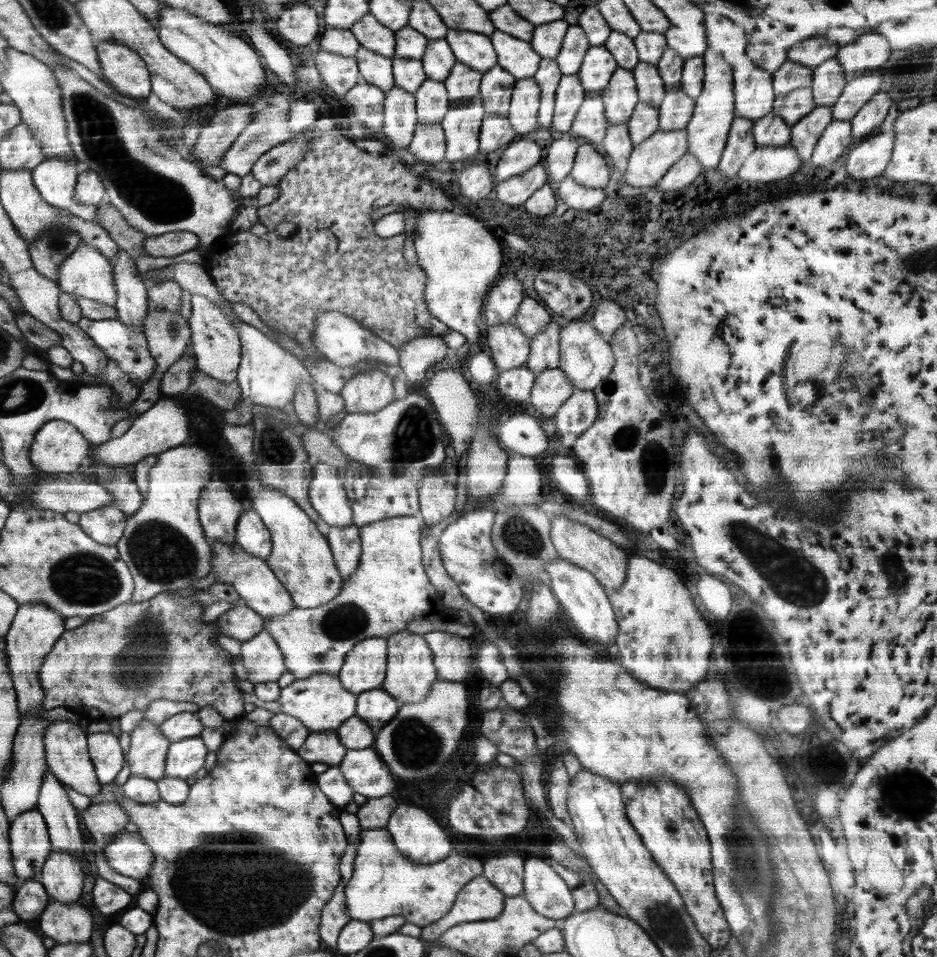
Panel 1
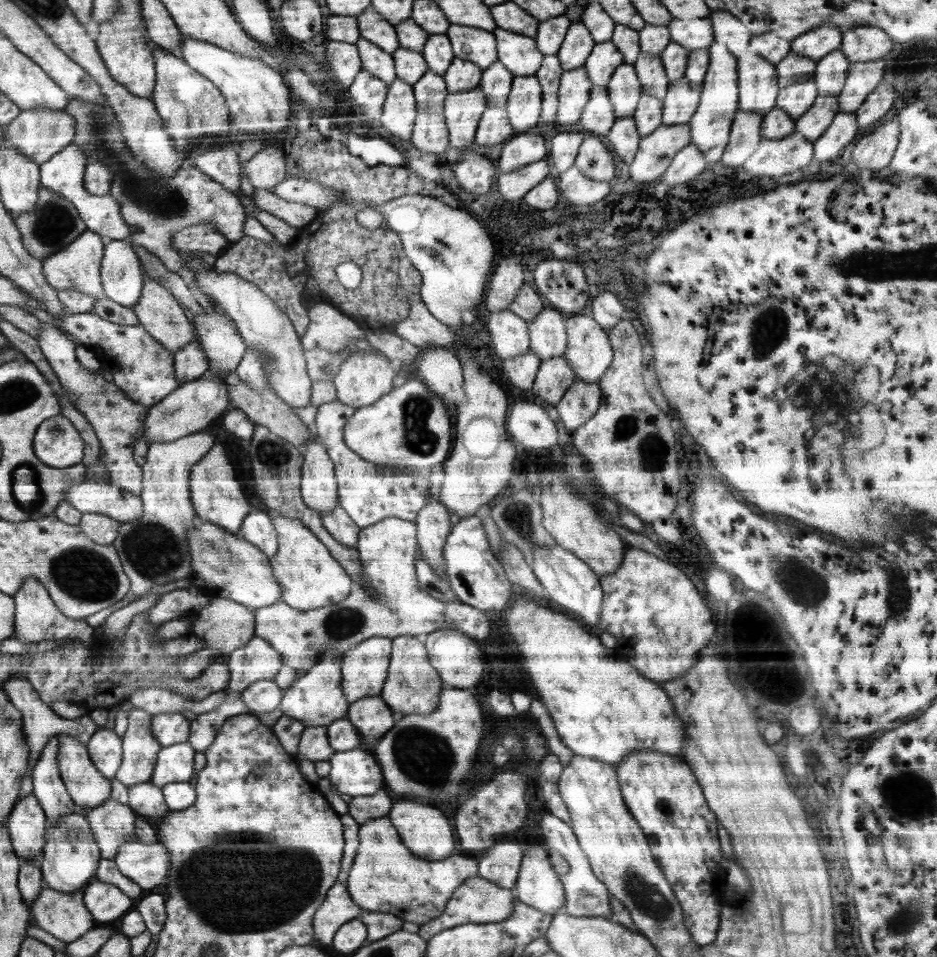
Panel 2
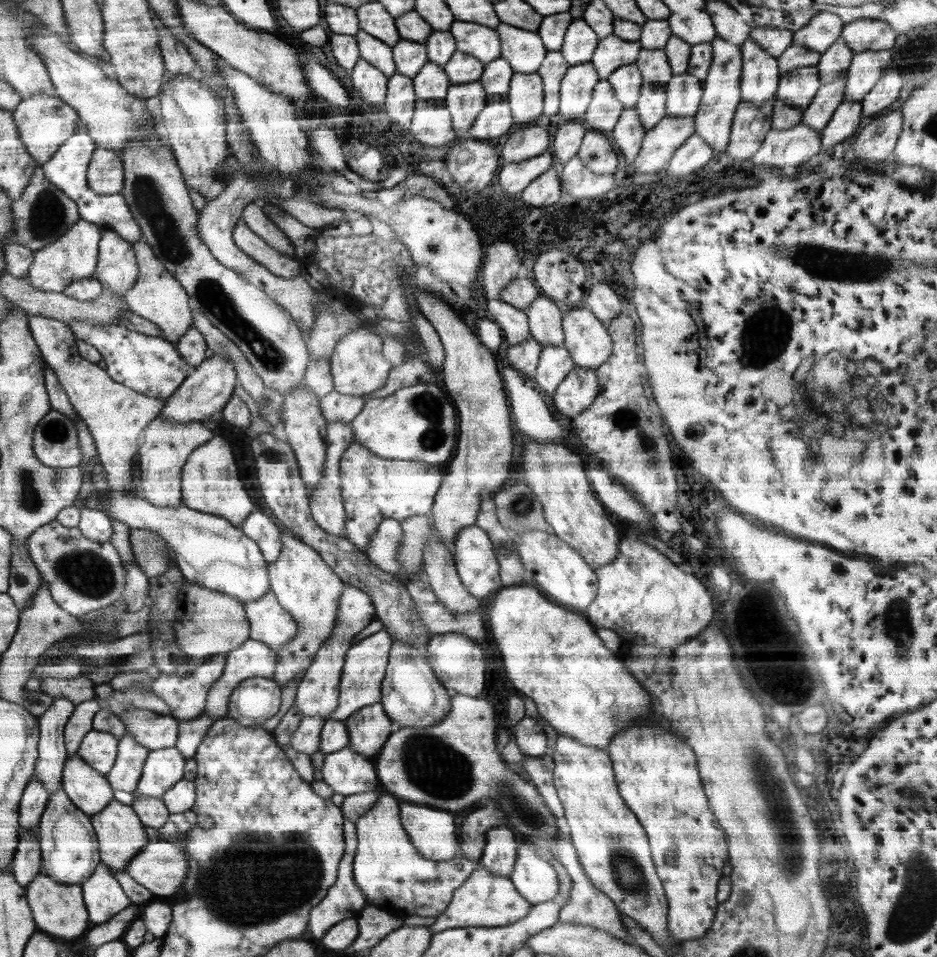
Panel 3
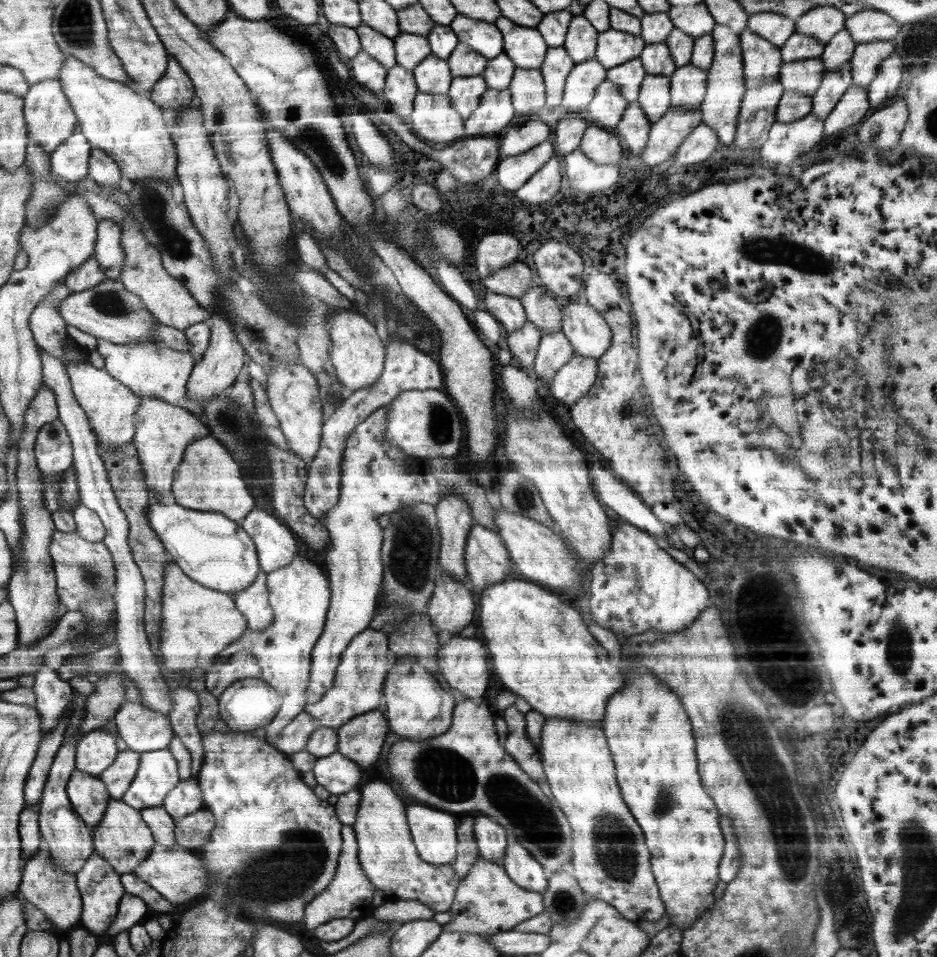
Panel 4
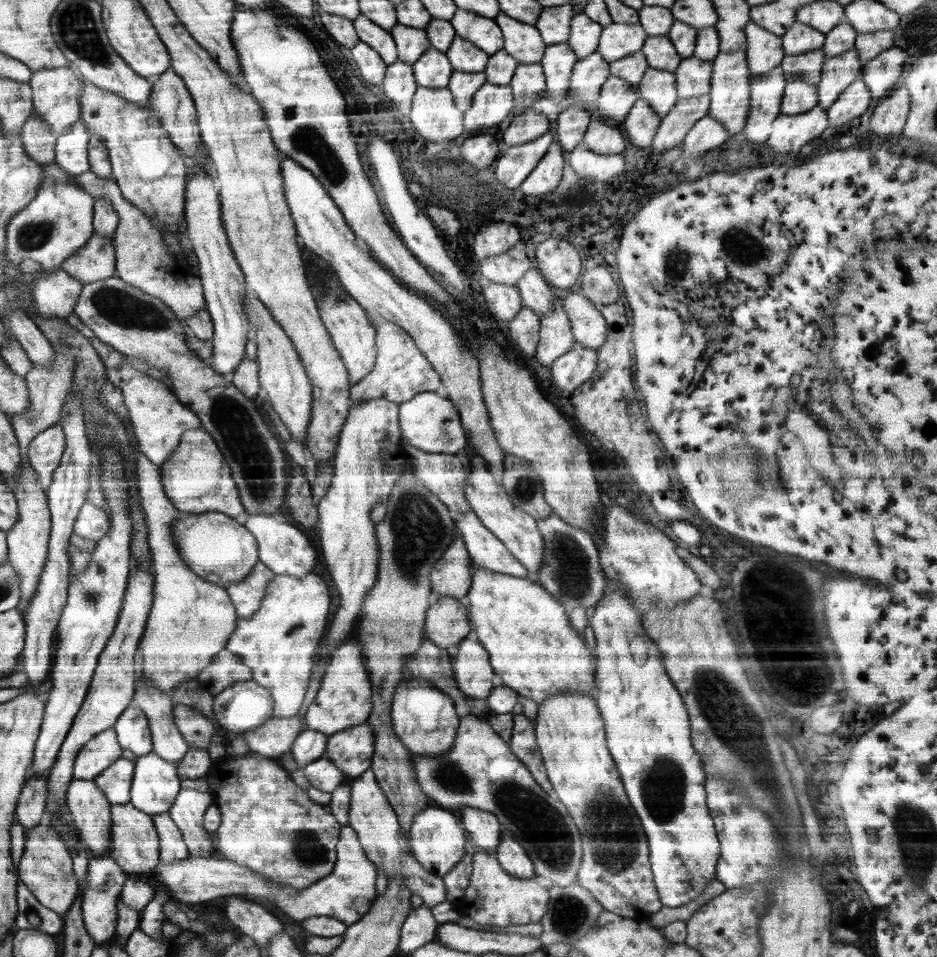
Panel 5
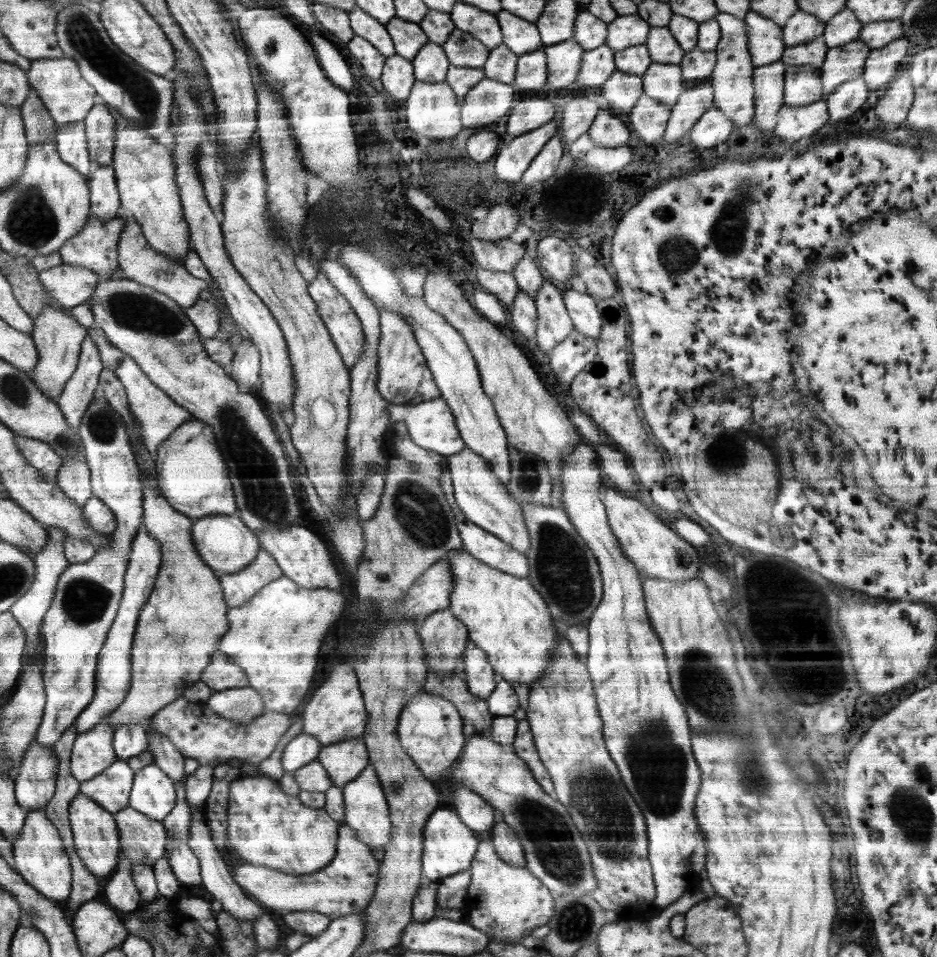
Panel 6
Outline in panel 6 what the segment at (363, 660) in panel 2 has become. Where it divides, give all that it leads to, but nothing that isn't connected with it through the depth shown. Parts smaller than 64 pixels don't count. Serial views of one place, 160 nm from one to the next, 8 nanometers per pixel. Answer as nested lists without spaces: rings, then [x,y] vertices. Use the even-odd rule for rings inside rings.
[[[341,661],[334,665],[328,679],[314,692],[304,708],[303,732],[315,736],[322,747],[343,740],[363,738],[365,726],[368,724],[368,711],[365,709],[365,699],[352,663]]]

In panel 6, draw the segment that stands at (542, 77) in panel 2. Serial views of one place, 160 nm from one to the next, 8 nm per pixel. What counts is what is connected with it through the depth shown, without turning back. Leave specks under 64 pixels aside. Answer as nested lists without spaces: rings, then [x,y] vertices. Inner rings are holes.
[[[574,37],[546,46],[547,82],[552,90],[572,84],[578,76],[585,50]]]

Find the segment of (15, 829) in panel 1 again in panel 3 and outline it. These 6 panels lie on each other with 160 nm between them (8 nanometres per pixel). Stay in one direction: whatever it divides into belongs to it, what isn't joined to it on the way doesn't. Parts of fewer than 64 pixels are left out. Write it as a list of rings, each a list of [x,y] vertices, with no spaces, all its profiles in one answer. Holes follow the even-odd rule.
[[[32,779],[21,800],[20,822],[22,830],[36,832],[40,828],[41,816],[49,802],[49,791],[38,779]]]

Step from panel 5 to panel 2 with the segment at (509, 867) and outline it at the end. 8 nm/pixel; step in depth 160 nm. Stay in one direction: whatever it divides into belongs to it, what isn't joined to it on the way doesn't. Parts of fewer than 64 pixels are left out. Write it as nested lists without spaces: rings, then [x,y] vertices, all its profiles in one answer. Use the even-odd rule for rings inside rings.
[[[534,846],[534,848],[530,848],[524,854],[514,894],[516,894],[518,901],[554,916],[566,904],[566,894],[558,874],[556,874],[554,868],[550,865],[548,853],[549,851],[546,846],[544,848],[542,846]]]

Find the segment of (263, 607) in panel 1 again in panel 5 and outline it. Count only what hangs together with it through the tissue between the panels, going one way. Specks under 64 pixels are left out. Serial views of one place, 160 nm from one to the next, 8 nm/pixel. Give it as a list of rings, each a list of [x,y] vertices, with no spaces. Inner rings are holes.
[[[180,512],[173,524],[175,545],[186,564],[207,582],[228,588],[229,584],[244,581],[260,560],[260,547],[254,534],[230,515],[222,512],[189,514]]]

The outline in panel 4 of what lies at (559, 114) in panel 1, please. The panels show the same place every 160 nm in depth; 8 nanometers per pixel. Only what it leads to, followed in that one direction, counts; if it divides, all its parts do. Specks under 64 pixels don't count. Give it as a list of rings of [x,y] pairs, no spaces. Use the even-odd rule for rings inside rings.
[[[595,58],[575,63],[565,82],[561,107],[566,115],[584,110],[597,86],[607,79],[607,68]]]

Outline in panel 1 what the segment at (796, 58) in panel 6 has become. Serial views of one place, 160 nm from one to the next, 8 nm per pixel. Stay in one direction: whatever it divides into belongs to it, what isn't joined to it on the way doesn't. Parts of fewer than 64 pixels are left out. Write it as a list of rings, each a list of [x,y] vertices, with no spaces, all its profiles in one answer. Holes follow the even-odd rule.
[[[806,87],[793,90],[782,97],[777,96],[773,104],[773,111],[791,127],[814,110],[814,107],[813,90],[811,87]]]

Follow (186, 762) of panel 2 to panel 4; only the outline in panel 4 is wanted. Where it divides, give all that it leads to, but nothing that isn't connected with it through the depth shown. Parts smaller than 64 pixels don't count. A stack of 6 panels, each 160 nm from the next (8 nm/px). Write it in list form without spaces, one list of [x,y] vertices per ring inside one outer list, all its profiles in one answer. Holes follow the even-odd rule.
[[[169,747],[143,753],[137,776],[121,800],[139,811],[162,807],[167,794],[181,781],[180,764]]]

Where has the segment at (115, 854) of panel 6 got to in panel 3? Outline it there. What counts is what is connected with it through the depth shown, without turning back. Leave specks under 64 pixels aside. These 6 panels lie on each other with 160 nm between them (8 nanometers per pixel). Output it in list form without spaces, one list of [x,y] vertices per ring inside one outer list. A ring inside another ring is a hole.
[[[77,753],[68,756],[65,762],[62,785],[68,798],[88,816],[99,814],[114,800],[114,789],[105,775]]]

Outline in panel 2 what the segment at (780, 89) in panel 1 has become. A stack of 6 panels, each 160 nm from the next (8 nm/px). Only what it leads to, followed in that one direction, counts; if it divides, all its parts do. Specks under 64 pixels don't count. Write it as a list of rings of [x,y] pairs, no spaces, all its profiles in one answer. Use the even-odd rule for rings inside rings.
[[[791,52],[788,56],[776,59],[775,67],[778,77],[777,83],[781,89],[786,85],[812,78],[816,68],[816,61]]]

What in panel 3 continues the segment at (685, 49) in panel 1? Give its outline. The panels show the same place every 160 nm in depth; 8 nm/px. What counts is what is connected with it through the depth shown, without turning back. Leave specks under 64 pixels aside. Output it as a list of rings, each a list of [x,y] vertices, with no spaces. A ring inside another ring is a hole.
[[[705,8],[682,12],[671,11],[667,21],[672,34],[685,40],[689,45],[711,42],[717,37],[712,17]]]

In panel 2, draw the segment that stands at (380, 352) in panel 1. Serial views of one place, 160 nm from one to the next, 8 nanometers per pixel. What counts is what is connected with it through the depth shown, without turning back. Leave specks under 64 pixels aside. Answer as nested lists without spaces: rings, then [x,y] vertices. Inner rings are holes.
[[[316,303],[308,310],[309,325],[301,345],[304,350],[322,348],[330,354],[344,350],[350,342],[366,338],[363,327],[342,311],[326,303]]]

